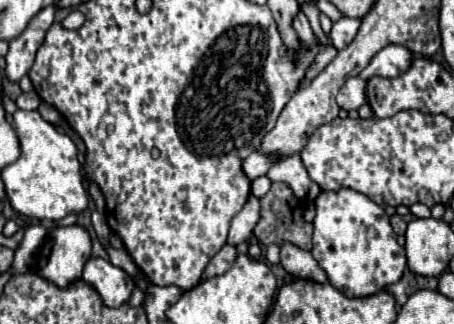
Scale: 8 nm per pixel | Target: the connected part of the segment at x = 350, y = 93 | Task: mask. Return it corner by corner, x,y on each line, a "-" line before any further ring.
349,77
337,95
337,105
341,109
359,109
365,103
365,81
361,77

